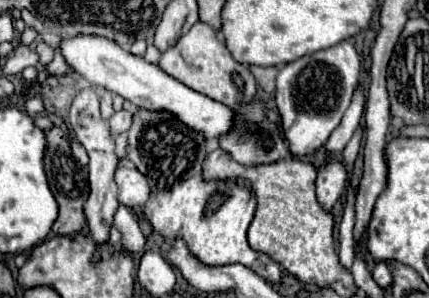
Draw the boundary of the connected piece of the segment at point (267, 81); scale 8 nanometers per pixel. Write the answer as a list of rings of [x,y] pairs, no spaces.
[[[249,67],[251,73],[255,75],[257,83],[261,85],[261,89],[265,93],[273,93],[273,87],[275,87],[275,75],[277,75],[277,67]]]

